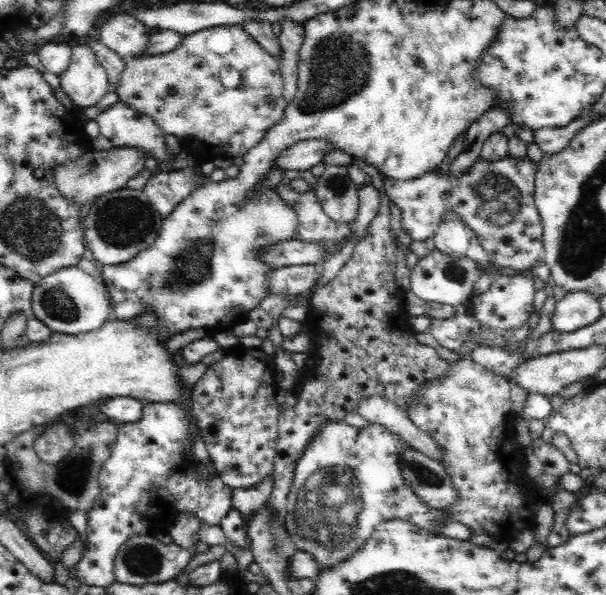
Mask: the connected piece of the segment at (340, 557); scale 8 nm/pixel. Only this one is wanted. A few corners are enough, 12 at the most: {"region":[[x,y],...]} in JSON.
{"region":[[327,422],[297,460],[284,522],[318,574],[386,521],[451,521],[403,477],[385,426]]}

